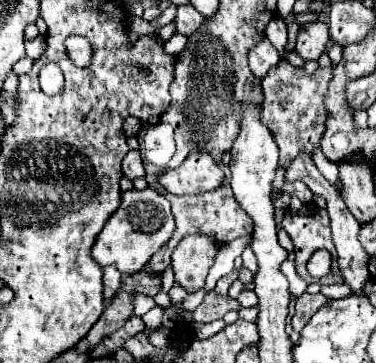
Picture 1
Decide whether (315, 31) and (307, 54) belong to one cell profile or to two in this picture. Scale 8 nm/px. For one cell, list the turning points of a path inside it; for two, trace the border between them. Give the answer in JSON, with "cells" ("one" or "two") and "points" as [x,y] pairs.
{"cells":"one","points":[[306,47]]}

